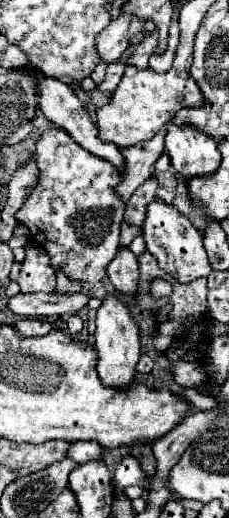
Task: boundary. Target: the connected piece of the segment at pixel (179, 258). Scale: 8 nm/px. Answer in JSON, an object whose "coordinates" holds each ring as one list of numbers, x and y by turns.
{"coordinates":[[154,198,148,204,146,218,142,224,142,236,146,240,148,252,154,254,160,268,166,270,176,282,188,284,188,282,192,282,200,276,208,276,212,272,200,230,196,230,192,226,192,222,184,214,180,214,172,204,162,202,160,198]]}

